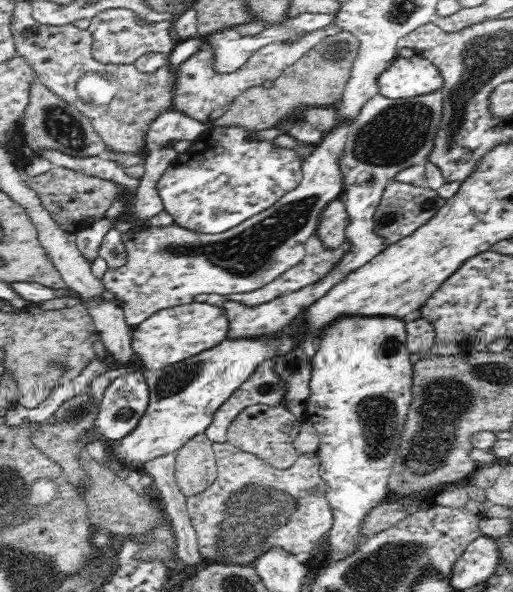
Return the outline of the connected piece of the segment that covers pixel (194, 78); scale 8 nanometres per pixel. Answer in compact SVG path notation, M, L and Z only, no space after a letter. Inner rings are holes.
M334 25L326 28L307 32L304 37L300 37L294 43L275 42L254 51L249 57L249 61L242 65L235 73L220 74L214 70L214 56L209 48L200 48L195 54L179 65L179 73L176 77L176 88L173 91L173 109L189 115L196 121L209 124L220 117L233 99L244 93L246 89L262 86L266 81L275 82L284 69L288 69L301 59L301 57L319 45L322 40L329 36L338 34L338 29Z

